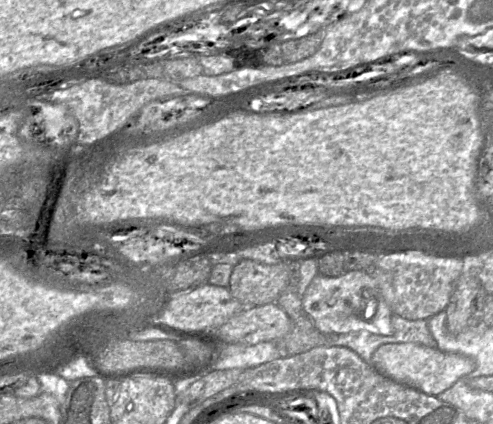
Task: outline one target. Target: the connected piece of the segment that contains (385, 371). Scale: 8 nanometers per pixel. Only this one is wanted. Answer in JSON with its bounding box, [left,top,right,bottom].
[370,343,476,396]

